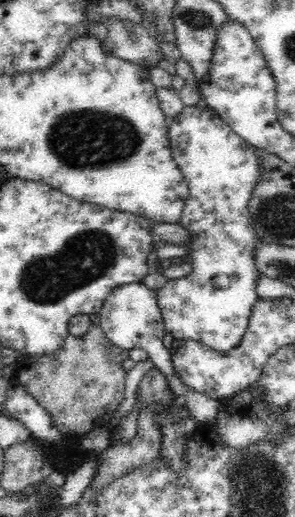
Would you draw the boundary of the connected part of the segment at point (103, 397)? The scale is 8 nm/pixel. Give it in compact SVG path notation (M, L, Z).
M99 326L76 338L68 335L64 344L50 356L32 356L17 362L18 382L47 410L53 425L65 436L85 435L102 426L102 418L124 400L127 373L122 362L129 350L114 346Z

